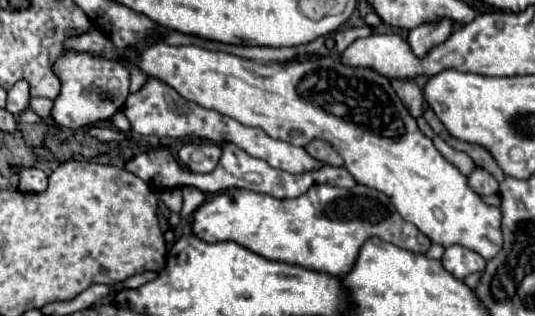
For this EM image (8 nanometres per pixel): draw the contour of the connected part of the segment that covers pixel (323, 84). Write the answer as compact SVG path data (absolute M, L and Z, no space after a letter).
M153 42L153 44L149 44L145 50L135 50L135 48L127 46L127 48L123 48L121 58L123 58L125 62L131 62L133 66L137 66L137 68L139 68L143 74L147 74L149 78L159 78L161 82L169 84L169 86L175 88L185 100L191 100L191 102L195 102L195 104L199 104L199 106L203 106L203 108L217 110L217 112L221 112L221 114L225 114L225 116L229 116L229 118L239 120L239 122L245 124L245 126L263 128L271 138L285 140L285 142L289 142L289 144L293 144L293 146L305 146L305 144L311 142L313 138L325 138L325 140L327 140L327 142L343 156L345 168L349 170L349 174L353 174L353 178L357 178L359 184L369 186L369 188L375 188L375 190L381 190L381 192L393 202L393 206L397 208L397 212L399 212L407 222L415 224L415 226L417 226L417 228L419 228L433 244L439 244L439 246L443 246L443 248L453 246L453 244L461 244L461 246L465 246L465 248L469 248L469 250L481 254L485 260L491 260L491 258L497 254L497 250L501 250L501 212L499 212L499 208L483 204L481 198L479 198L473 190L469 190L467 178L465 178L463 174L459 174L459 170L457 170L453 164L449 164L449 162L437 152L437 148L433 146L433 142L431 142L427 136L421 134L421 130L419 130L417 124L415 124L415 118L407 112L407 108L403 106L403 102L397 98L397 94L393 92L389 80L387 80L385 76L377 74L375 70L369 70L369 68L351 68L351 66L341 64L339 58L331 58L331 56L321 56L321 58L315 60L315 62L295 62L295 60L293 60L293 62L283 62L283 64L281 64L281 62L279 62L279 64L257 64L257 62L253 62L253 60L243 60L243 58L237 58L237 56L233 56L233 54L225 54L225 52L217 52L217 50L207 50L207 48L193 46L193 44L189 44L189 46L169 46L169 44L165 44L165 42Z

